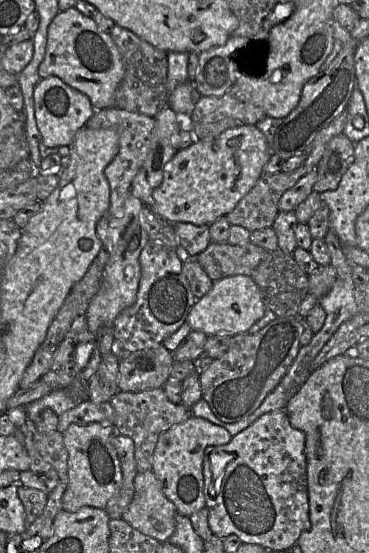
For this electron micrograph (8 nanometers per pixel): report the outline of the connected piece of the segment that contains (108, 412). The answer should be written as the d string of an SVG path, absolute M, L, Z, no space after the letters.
M86 400L77 404L58 416L57 431L63 433L70 424L90 423L100 423L103 426L114 425L114 408L110 401L94 403Z

